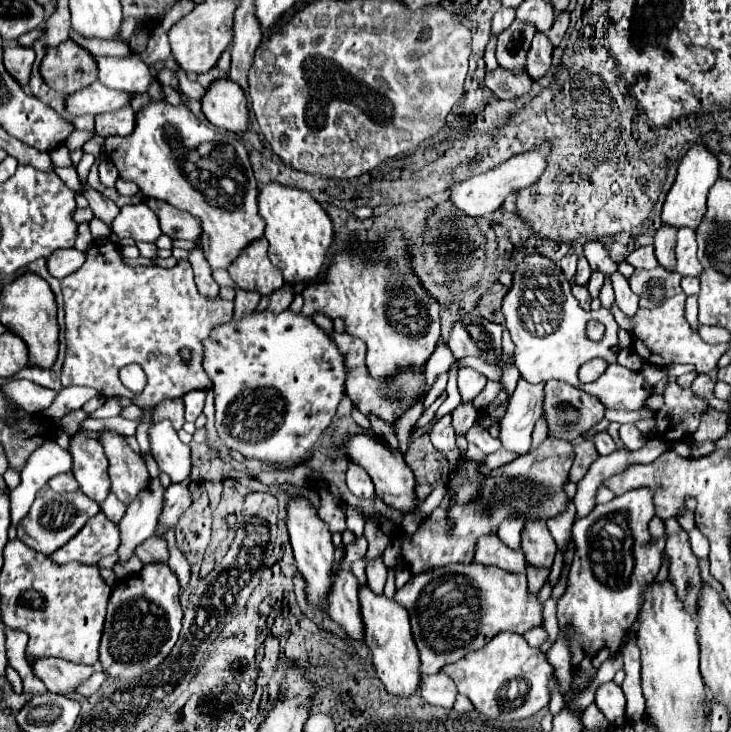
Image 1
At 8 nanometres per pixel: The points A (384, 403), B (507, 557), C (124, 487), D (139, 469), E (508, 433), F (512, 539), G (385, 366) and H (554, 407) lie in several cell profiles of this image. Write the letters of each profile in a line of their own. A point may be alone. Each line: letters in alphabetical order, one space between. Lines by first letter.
A
B
C D
E
F
G
H

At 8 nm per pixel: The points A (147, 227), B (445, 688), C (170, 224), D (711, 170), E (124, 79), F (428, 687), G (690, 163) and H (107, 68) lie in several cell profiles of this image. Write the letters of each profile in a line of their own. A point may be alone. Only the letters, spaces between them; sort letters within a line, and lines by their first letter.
A
B F
C
D G
E H

